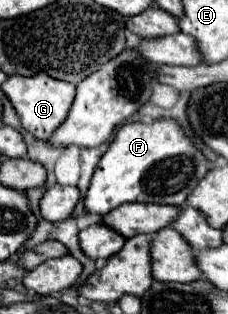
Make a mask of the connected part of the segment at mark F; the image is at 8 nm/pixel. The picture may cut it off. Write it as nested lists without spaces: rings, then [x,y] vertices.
[[[137,121],[123,125],[111,141],[107,153],[101,157],[83,205],[87,213],[107,215],[123,203],[161,203],[185,205],[193,187],[205,177],[207,159],[189,143],[183,129],[175,121]]]

